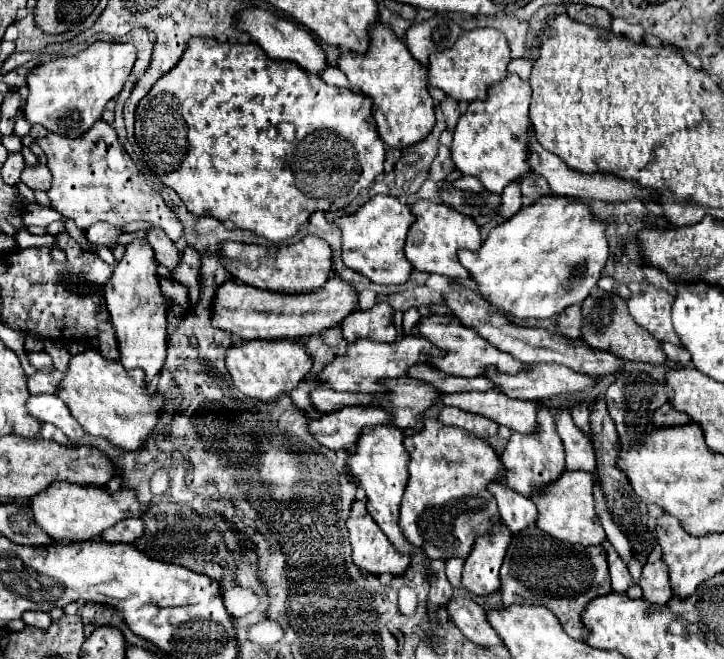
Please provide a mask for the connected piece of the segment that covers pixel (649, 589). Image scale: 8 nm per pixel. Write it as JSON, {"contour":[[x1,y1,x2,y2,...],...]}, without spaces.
{"contour":[[661,560,647,562,643,566,639,584,643,588,643,600,653,602,657,606,665,606,673,596,671,586,667,586,667,566,663,566]]}

